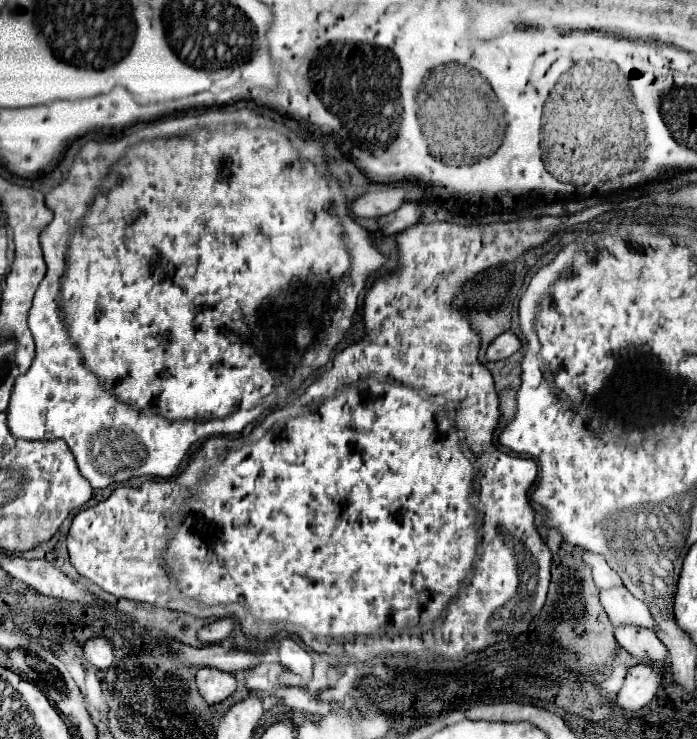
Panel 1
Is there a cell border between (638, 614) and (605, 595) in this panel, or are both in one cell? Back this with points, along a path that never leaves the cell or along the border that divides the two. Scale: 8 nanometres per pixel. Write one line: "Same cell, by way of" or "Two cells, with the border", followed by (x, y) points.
Same cell, by way of (622, 608)

